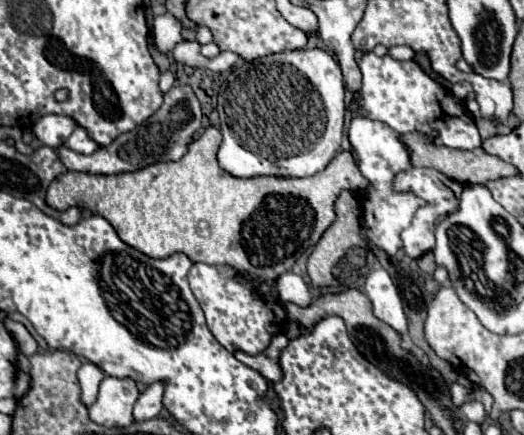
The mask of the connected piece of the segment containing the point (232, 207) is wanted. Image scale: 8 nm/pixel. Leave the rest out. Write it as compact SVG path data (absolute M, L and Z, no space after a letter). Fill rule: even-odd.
M209 125L209 127L203 131L203 135L201 135L199 139L195 139L195 141L189 143L189 151L187 151L185 157L179 159L179 161L153 163L153 165L143 167L143 169L139 169L139 171L127 171L127 173L117 173L117 175L91 175L91 173L67 171L67 173L63 173L61 177L57 177L57 179L49 185L45 201L49 203L49 207L59 209L59 211L63 211L63 209L67 209L67 207L73 207L73 205L79 205L79 207L91 209L91 211L93 211L93 207L95 207L95 211L97 211L99 215L103 215L103 217L115 227L117 235L119 235L125 243L129 243L131 247L137 247L141 253L145 253L145 255L149 255L149 257L155 257L155 259L163 259L163 257L169 257L169 255L181 251L181 253L189 255L189 259L193 259L193 261L197 261L197 263L201 261L201 263L207 263L207 265L227 265L227 267L233 267L233 269L239 271L241 275L249 275L249 279L257 281L257 289L261 291L261 295L263 295L265 299L271 299L271 301L275 299L275 301L277 301L277 299L279 299L279 293L277 293L275 283L277 283L279 275L285 273L285 271L289 271L289 269L295 265L295 261L297 261L307 249L311 249L311 247L321 239L321 235L327 231L327 227L335 221L335 201L337 201L337 197L341 195L341 191L343 191L343 189L363 191L363 189L369 187L369 181L361 175L359 163L357 163L357 159L353 157L351 151L341 151L341 153L337 153L335 159L329 163L329 167L325 167L321 173L317 173L317 175L313 175L313 177L273 177L273 175L259 175L259 177L241 179L241 177L229 175L227 171L223 171L223 169L219 167L219 163L217 163L217 149L219 149L221 142L221 131L219 131L215 125Z

